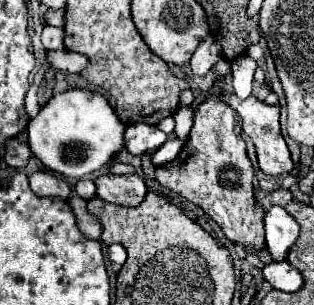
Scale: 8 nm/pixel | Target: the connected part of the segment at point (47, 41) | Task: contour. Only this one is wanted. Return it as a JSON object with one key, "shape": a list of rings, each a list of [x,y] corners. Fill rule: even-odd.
{"shape":[[[44,26],[42,30],[42,44],[46,50],[64,48],[64,30],[56,26]]]}

